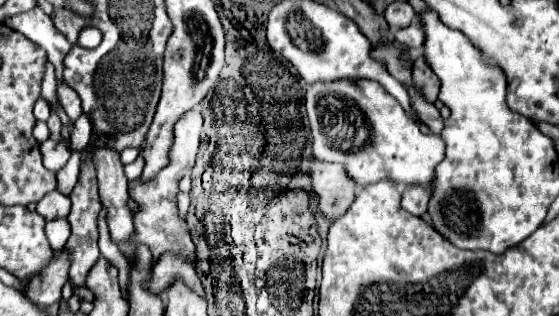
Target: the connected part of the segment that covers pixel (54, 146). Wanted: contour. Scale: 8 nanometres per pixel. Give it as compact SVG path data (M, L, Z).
M46 140L46 142L42 142L40 150L44 156L44 166L48 170L54 170L54 172L58 172L68 162L68 158L72 156L70 146L62 140Z

